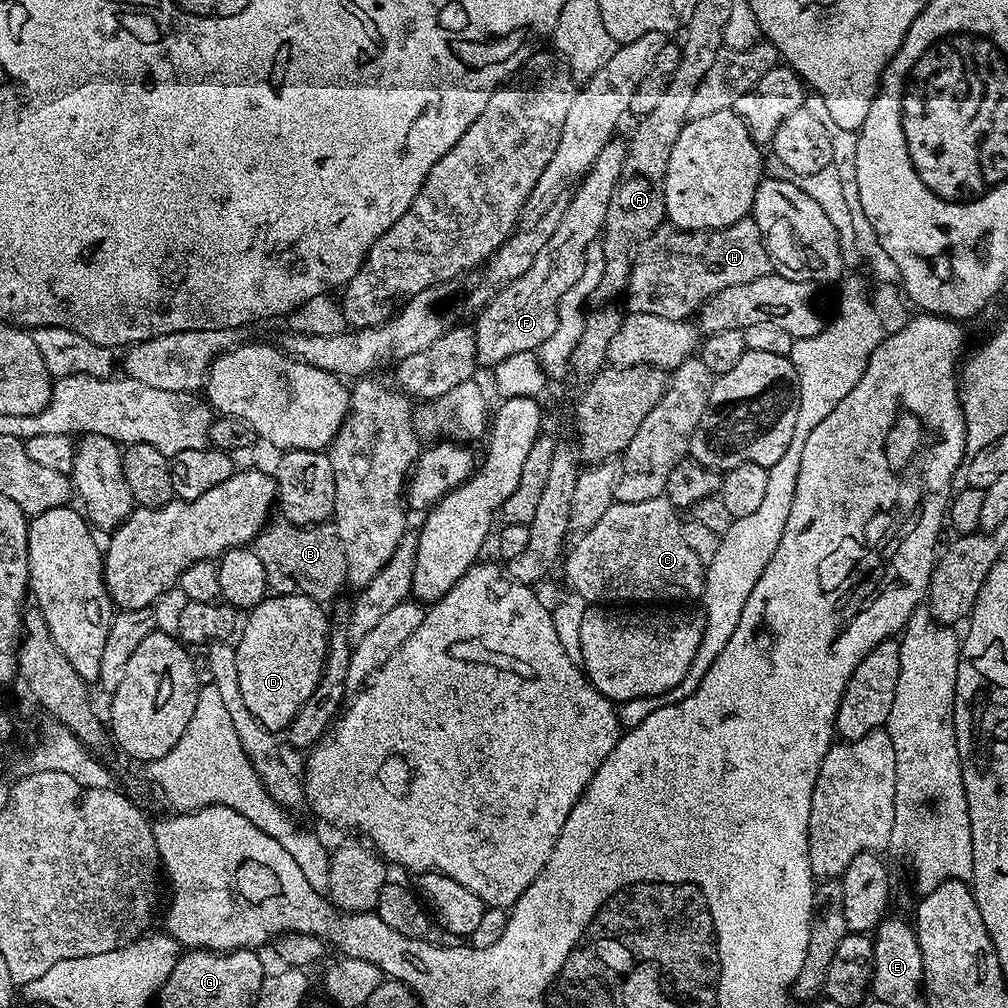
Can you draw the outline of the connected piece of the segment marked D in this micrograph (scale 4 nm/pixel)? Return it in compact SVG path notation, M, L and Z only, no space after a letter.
M269 595L256 608L247 613L248 621L243 621L238 632L234 647L238 658L238 686L242 690L242 699L246 702L246 710L262 722L274 734L283 733L306 698L314 694L324 673L328 659L328 634L330 623L324 617L324 612L317 601L305 596Z

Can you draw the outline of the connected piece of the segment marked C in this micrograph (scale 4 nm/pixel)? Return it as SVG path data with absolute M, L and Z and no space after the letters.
M667 495L654 498L650 502L638 502L637 504L621 504L614 502L610 506L610 510L606 510L606 514L602 514L602 518L598 518L598 522L594 522L594 526L590 530L579 533L576 545L567 549L566 555L562 560L562 569L568 575L568 580L572 583L571 591L575 595L580 596L586 602L612 602L608 600L668 600L664 602L692 602L695 598L704 595L704 569L705 561L698 558L698 554L694 554L694 550L690 550L690 545L686 543L684 537L684 525L681 517L678 515L677 508L668 501Z

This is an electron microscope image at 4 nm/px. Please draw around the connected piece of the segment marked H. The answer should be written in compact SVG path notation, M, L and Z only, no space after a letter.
M751 218L706 232L683 232L680 228L661 226L641 244L632 261L626 308L628 312L658 314L658 318L688 320L695 317L700 305L718 294L718 290L754 282L754 278L771 272L764 233Z

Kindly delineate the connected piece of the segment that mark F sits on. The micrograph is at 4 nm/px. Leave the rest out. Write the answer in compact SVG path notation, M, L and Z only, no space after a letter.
M613 138L606 146L602 146L602 154L594 158L592 165L588 167L586 175L579 181L576 194L572 201L564 208L562 222L558 222L558 230L550 234L550 242L542 246L538 258L534 258L530 270L522 274L522 278L514 278L502 294L498 294L487 306L475 317L474 327L476 330L476 363L477 365L490 366L501 365L504 360L522 351L535 353L542 346L542 342L550 338L554 328L558 326L560 299L583 274L584 264L587 262L587 250L601 239L604 231L604 219L606 218L606 206L610 206L610 194L614 194L614 186L618 182L618 174L622 174L622 162L626 158L626 144L623 139Z

